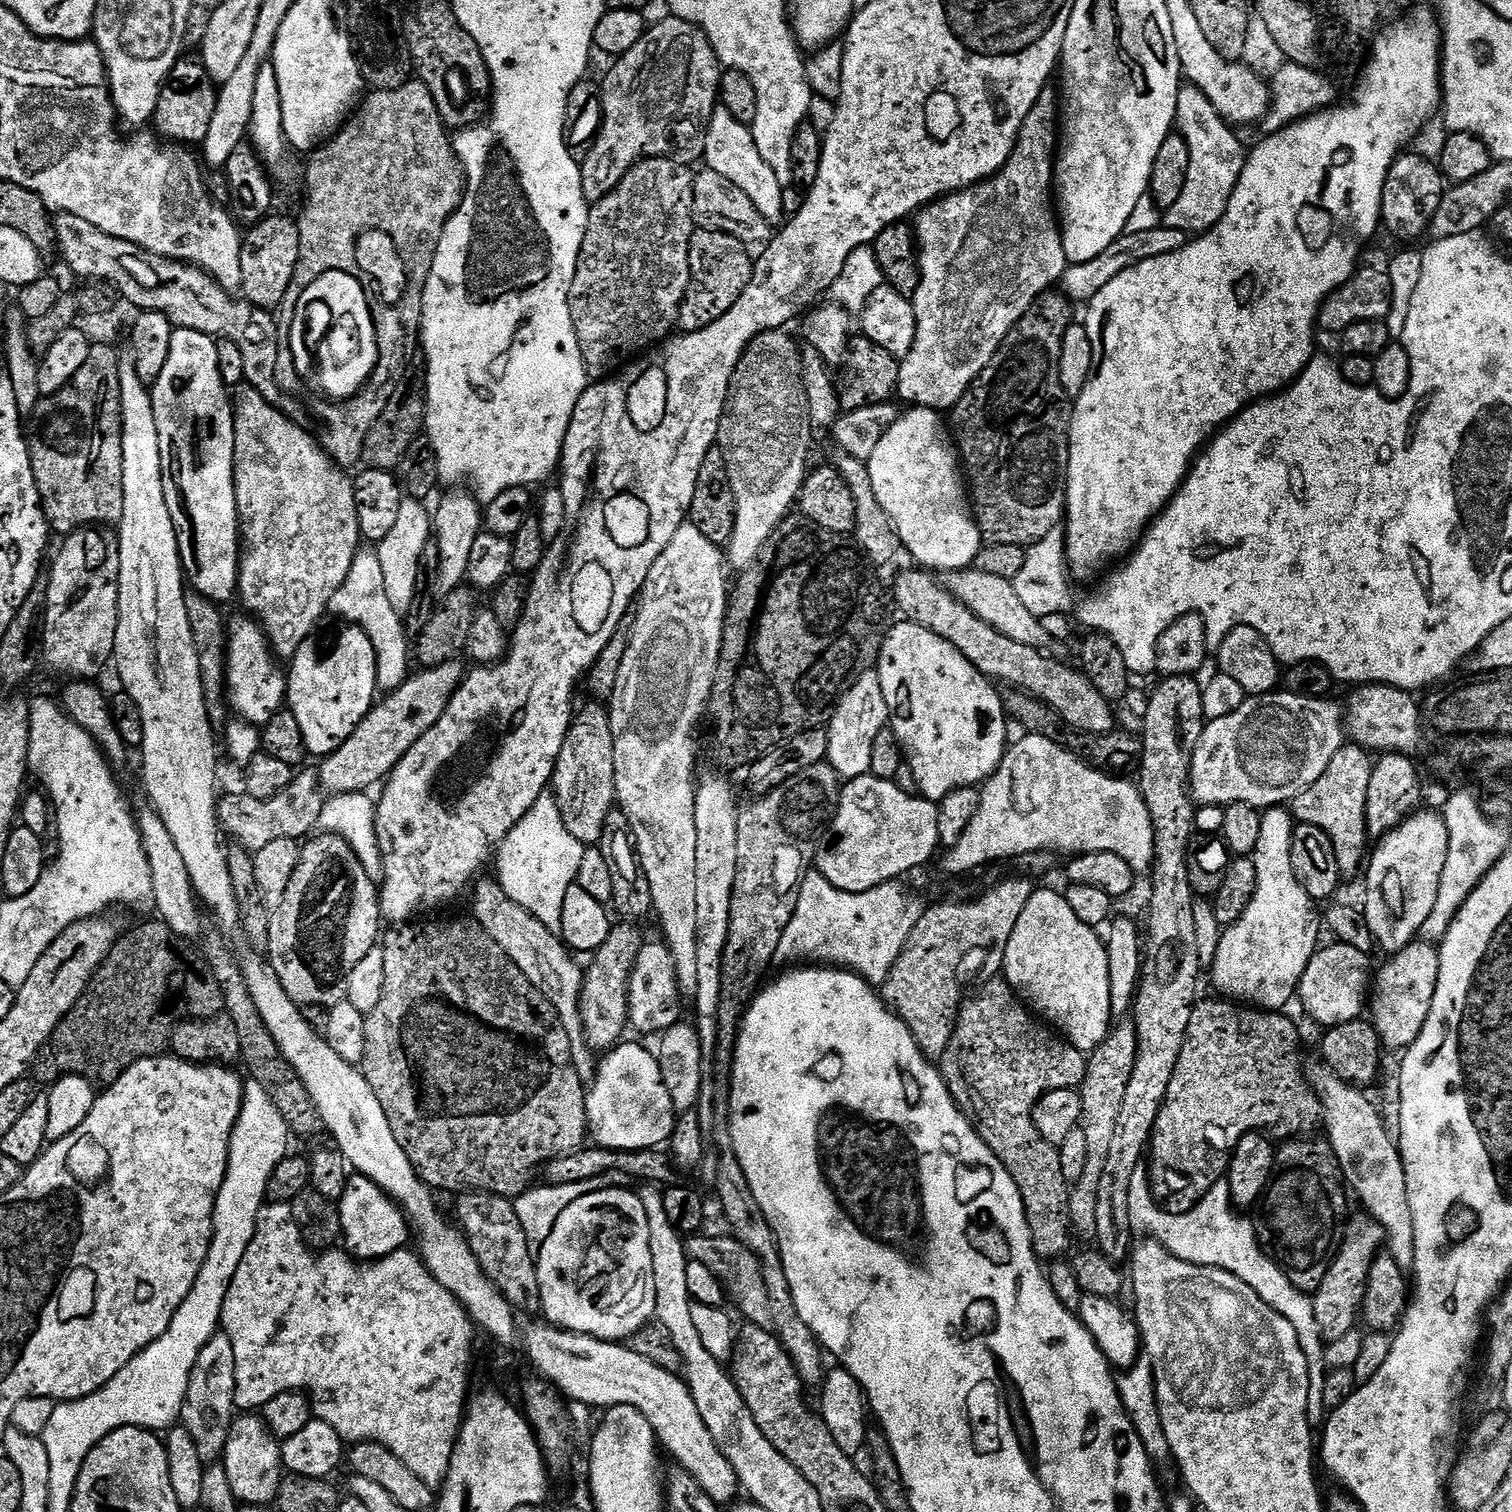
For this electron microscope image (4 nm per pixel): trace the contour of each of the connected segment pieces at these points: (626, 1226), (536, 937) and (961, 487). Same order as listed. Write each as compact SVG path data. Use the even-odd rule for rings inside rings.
M627 1187L604 1189L601 1192L586 1194L578 1198L572 1205L562 1211L554 1230L536 1256L536 1269L538 1270L538 1286L542 1290L540 1306L542 1316L554 1328L565 1328L567 1332L577 1332L583 1336L593 1336L599 1340L609 1342L627 1341L644 1324L649 1323L656 1315L656 1291L654 1290L654 1262L650 1258L650 1224L646 1222L646 1206L642 1206L639 1195L630 1192Z
M495 879L475 881L476 893L472 896L472 912L477 924L480 924L506 950L509 958L516 963L518 970L526 974L526 978L537 990L552 1003L554 1010L560 1015L562 1026L572 1043L572 1063L581 1080L588 1082L594 1076L593 1049L584 1043L584 1027L580 1021L580 991L584 985L584 972L572 959L573 953L562 943L561 937L551 932L534 914L530 914L518 902L504 893L504 888Z
M912 406L904 411L882 434L866 461L874 498L892 519L903 551L909 552L921 569L939 574L962 572L975 565L982 541L955 439L937 409Z

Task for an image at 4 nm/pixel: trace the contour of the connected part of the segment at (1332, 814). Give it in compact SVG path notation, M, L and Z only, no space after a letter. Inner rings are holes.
M1345 744L1337 754L1334 754L1325 774L1322 774L1318 782L1296 796L1290 806L1293 817L1299 823L1318 826L1320 829L1328 826L1328 830L1332 830L1330 838L1336 840L1334 846L1338 846L1338 851L1335 853L1337 858L1340 858L1339 872L1346 880L1359 868L1361 871L1366 858L1366 848L1364 852L1364 846L1368 842L1365 826L1366 791L1369 789L1372 777L1372 766L1371 755L1365 749L1353 744ZM1338 782L1348 784L1348 794L1346 792L1338 794ZM1356 794L1358 794L1358 804L1356 804Z

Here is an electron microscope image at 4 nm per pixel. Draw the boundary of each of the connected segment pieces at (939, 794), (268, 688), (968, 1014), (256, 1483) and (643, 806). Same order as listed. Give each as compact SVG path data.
M899 622L887 629L878 653L878 671L882 694L888 707L888 724L903 753L903 763L910 766L917 790L925 800L939 802L959 788L983 785L996 773L1010 745L1006 738L1008 717L1000 701L997 685L984 676L946 638L938 638L917 624Z
M251 618L231 621L228 628L228 682L226 700L241 721L263 726L286 704L286 676L268 642L268 634Z
M1003 978L985 980L979 988L980 993L973 1000L971 997L961 1007L960 1017L956 1019L956 1029L944 1055L939 1057L938 1067L960 1111L976 1129L982 1142L986 1142L986 1146L990 1146L992 1153L1000 1159L1002 1166L1006 1166L1010 1178L1014 1178L1022 1194L1024 1213L1028 1219L1032 1245L1037 1256L1044 1262L1056 1262L1069 1255L1068 1247L1071 1246L1072 1240L1074 1241L1068 1205L1070 1185L1062 1174L1062 1162L1057 1145L1044 1143L1032 1121L1032 1112L1045 1092L1063 1088L1079 1089L1084 1082L1088 1062L1085 1053L1069 1044L1063 1035L1041 1023L1025 1007L1007 980Z
M244 1414L233 1419L232 1429L224 1447L222 1463L230 1478L230 1487L237 1501L244 1504L269 1504L275 1501L280 1484L284 1481L286 1469L280 1453L282 1444L256 1414Z
M685 522L678 530L678 534L674 534L674 538L670 538L670 546L666 546L666 550L662 550L662 554L658 554L658 558L654 562L654 566L650 570L650 574L646 578L643 589L638 597L638 607L635 609L636 621L630 624L630 635L628 638L628 649L622 658L622 666L618 670L618 686L614 686L614 694L610 701L610 723L612 725L612 741L614 742L614 782L616 783L616 804L618 808L624 812L629 822L628 831L631 832L631 838L634 841L636 858L639 860L639 870L643 878L650 886L650 894L652 895L652 912L654 916L660 919L660 928L664 931L662 936L663 943L668 945L668 952L672 955L674 962L674 970L676 971L676 981L680 987L681 993L685 997L695 997L698 990L698 874L696 867L698 866L698 830L696 829L696 789L698 787L698 776L696 772L696 727L700 724L700 719L703 718L704 712L706 716L706 709L709 707L712 699L712 687L716 681L716 667L720 661L720 651L722 650L722 642L724 641L724 617L728 615L728 602L730 599L730 584L724 581L724 568L726 569L726 556L723 551L714 542L710 542L710 538L706 538L706 534L702 534L702 530L698 530L698 526L694 526L691 522Z

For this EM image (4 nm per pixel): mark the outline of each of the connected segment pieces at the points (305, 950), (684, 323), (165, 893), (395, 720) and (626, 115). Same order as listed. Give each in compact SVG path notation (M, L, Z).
M320 834L317 837L317 840L309 839L301 847L298 870L294 870L294 878L290 880L290 886L286 888L286 894L282 898L282 902L275 905L274 911L271 913L272 921L270 922L270 930L268 931L266 954L270 959L272 968L282 982L282 990L286 990L286 994L290 994L293 1002L304 1008L323 1008L330 1010L335 1004L343 1004L347 1001L348 991L350 990L350 974L354 974L354 966L358 966L358 962L362 962L362 958L366 958L366 954L370 954L370 950L377 947L378 941L382 936L382 931L380 932L382 913L380 910L380 894L377 881L372 880L370 874L366 874L362 862L354 854L354 850L340 836Z
M700 228L693 234L692 244L689 246L689 266L691 268L691 280L688 293L680 306L680 319L678 328L681 333L701 332L706 326L718 322L734 302L747 290L752 282L753 257L750 255L749 245L743 244L738 238L734 238L725 232L712 232L708 228Z
M145 806L141 812L135 813L136 827L140 829L140 841L146 850L146 858L150 862L152 875L152 900L158 911L159 919L163 920L174 934L181 938L193 938L200 932L200 912L196 890L190 882L190 874L186 870L186 862L182 862L182 853L174 846L174 838L170 838L170 830L162 822L155 808Z
M459 659L447 660L436 668L424 668L420 673L409 675L401 688L387 693L369 710L362 723L328 756L323 757L319 765L320 786L325 793L342 796L351 792L367 793L371 784L379 785L391 776L398 762L435 726L438 718L446 714L450 698L460 688L466 675L466 668L460 665Z
M669 15L668 20L645 31L643 38L616 64L602 80L604 120L600 124L600 135L596 137L587 158L580 164L580 177L584 198L595 202L610 194L633 164L647 160L649 156L675 157L675 152L692 152L703 145L708 133L708 123L718 107L722 65L716 58L716 51L710 46L706 34L696 25Z

